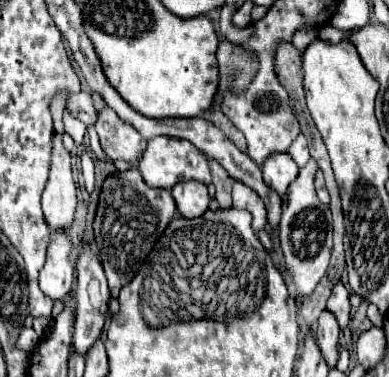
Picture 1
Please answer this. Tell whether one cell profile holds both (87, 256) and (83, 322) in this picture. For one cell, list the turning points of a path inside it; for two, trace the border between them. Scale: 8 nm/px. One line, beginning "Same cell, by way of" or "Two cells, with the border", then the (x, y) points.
Same cell, by way of (83, 275)

